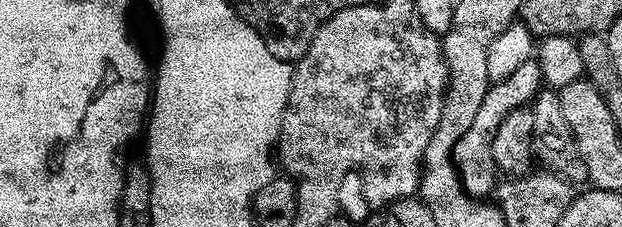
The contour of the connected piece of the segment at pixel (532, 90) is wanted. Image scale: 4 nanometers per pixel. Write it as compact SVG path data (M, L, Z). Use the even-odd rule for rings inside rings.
M532 59L528 63L520 63L508 79L500 79L493 82L490 89L480 102L480 108L476 110L476 115L472 118L472 123L468 126L468 131L460 135L460 139L454 148L454 168L458 171L458 178L462 181L462 188L471 197L478 199L495 188L496 170L493 161L489 160L490 144L494 138L496 127L504 123L504 119L512 111L529 106L534 98L538 96L543 88L542 72L537 60ZM495 176L495 177L494 177Z

